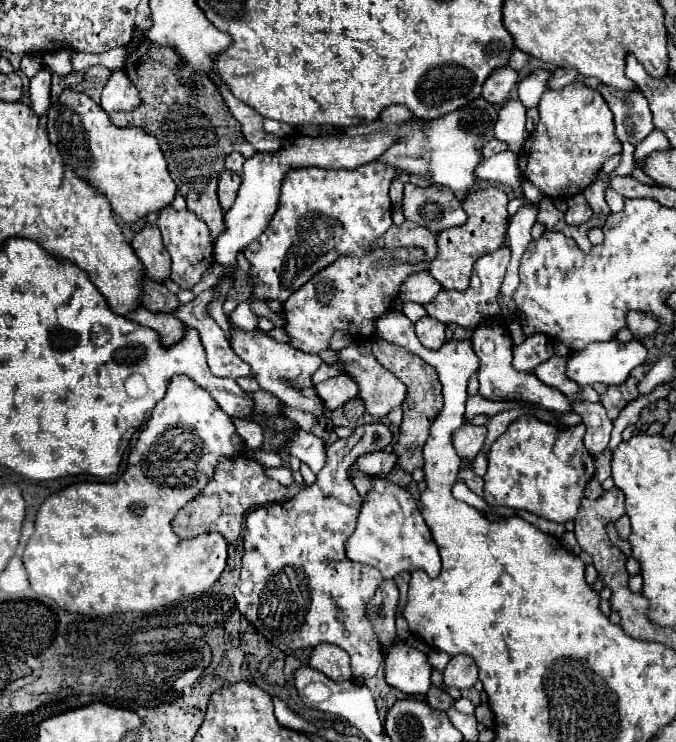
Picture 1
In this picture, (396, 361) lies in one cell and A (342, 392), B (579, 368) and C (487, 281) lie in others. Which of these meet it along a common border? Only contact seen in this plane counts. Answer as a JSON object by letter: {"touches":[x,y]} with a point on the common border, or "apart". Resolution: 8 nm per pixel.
{"A":"apart","B":"apart","C":"apart"}

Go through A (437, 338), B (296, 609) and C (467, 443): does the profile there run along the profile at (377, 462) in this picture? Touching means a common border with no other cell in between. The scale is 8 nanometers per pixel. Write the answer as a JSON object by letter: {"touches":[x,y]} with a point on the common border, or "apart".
{"A":"apart","B":{"touches":[358,457]},"C":"apart"}

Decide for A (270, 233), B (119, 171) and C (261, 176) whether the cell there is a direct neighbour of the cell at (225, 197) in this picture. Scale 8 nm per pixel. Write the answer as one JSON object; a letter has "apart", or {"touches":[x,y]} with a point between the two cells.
{"A":"apart","B":"apart","C":{"touches":[237,193]}}

